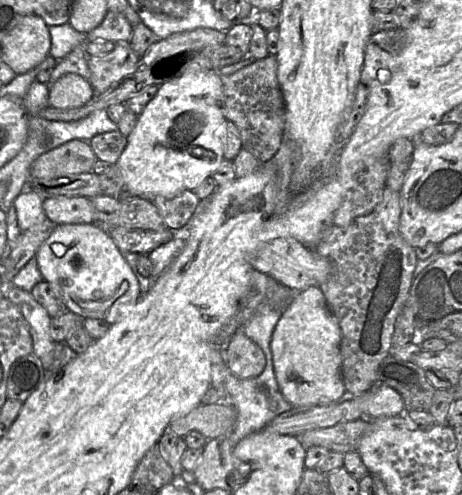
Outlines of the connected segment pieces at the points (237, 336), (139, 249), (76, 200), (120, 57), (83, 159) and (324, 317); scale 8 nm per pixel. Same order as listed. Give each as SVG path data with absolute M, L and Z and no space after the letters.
M236 331L225 346L225 363L233 376L247 379L262 373L266 359L252 340Z
M115 227L107 232L122 253L148 255L161 245L174 239L174 232L164 227L161 230L131 230Z
M83 196L44 199L46 217L59 224L93 224L95 213L91 198Z
M117 43L114 50L102 56L88 55L89 82L94 95L134 73L140 58L128 43Z
M71 140L41 154L30 168L30 177L54 179L92 172L97 157L88 141Z
M311 286L297 291L291 303L282 311L270 343L274 374L279 390L293 407L327 405L344 396L346 390L342 379L340 342L340 327L328 309L324 294L319 287Z

